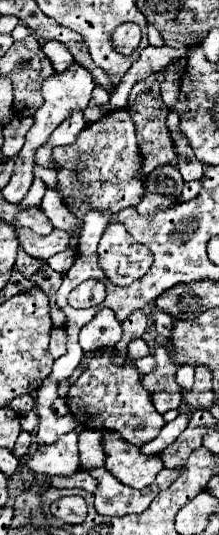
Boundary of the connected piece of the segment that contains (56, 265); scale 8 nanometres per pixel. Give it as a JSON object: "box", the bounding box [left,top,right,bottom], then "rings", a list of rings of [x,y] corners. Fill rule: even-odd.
{"box":[46,248,76,274],"rings":[[[68,248],[68,250],[64,250],[64,252],[56,254],[56,256],[50,256],[46,262],[48,262],[48,266],[50,266],[52,270],[64,274],[64,272],[68,272],[68,268],[74,264],[74,260],[76,260],[76,250],[74,250],[74,248]]]}

